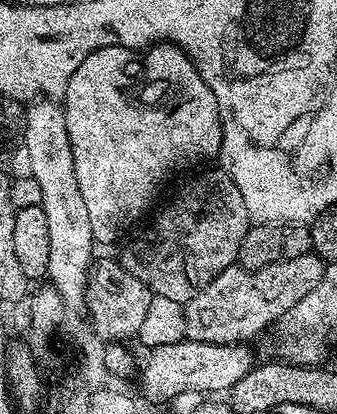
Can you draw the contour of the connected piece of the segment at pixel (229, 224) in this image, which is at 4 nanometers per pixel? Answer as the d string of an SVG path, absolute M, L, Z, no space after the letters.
M223 170L204 172L197 180L184 184L176 196L176 204L168 208L168 220L160 220L153 228L148 228L137 240L132 240L118 253L120 264L141 280L156 296L170 298L170 302L185 305L192 300L200 289L204 288L222 270L236 264L236 255L242 246L242 238L246 238L250 221L246 202L242 202L242 193L238 186Z

